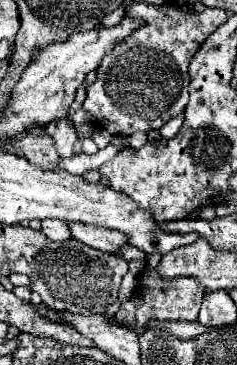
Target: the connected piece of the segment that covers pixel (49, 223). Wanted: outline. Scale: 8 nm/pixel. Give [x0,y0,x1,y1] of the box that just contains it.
[42,220,70,242]

